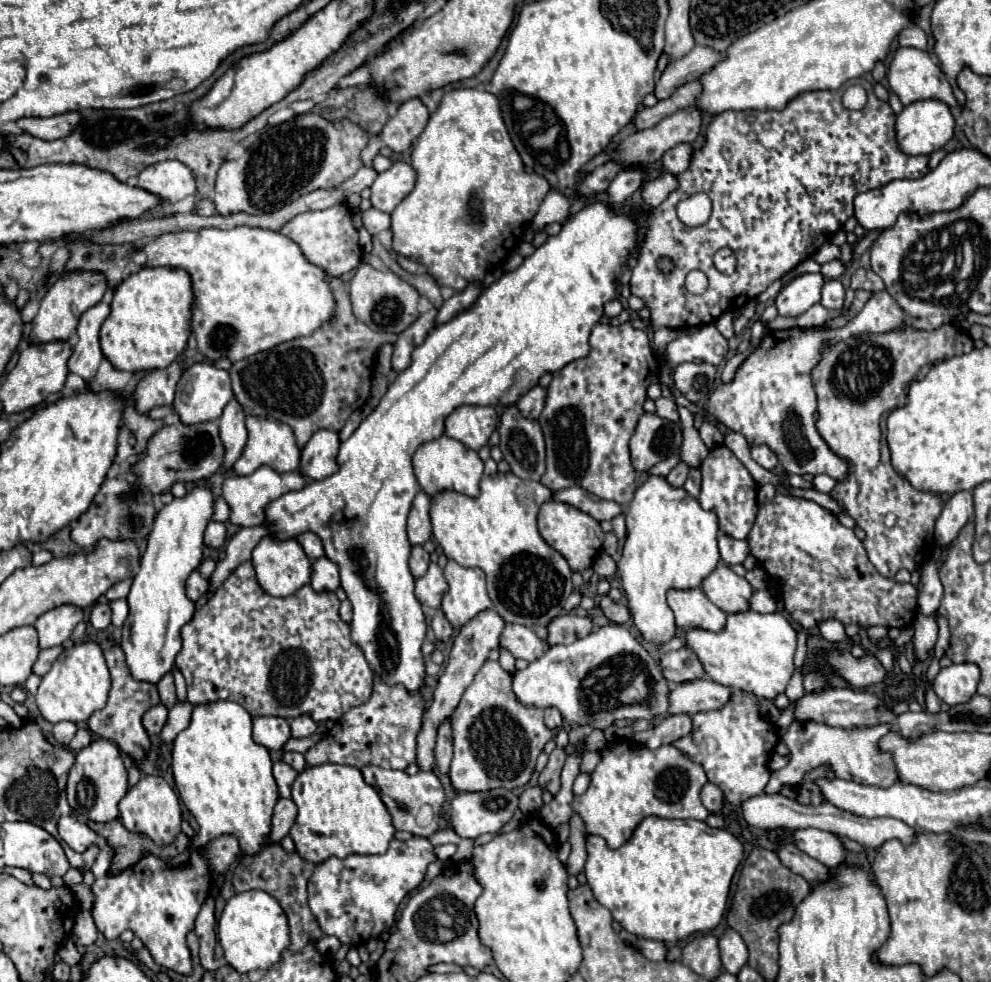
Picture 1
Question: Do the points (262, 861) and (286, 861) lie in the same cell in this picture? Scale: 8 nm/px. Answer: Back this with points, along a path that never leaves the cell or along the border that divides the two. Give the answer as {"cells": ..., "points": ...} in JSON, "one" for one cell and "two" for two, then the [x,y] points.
{"cells":"one","points":[[273,849]]}

